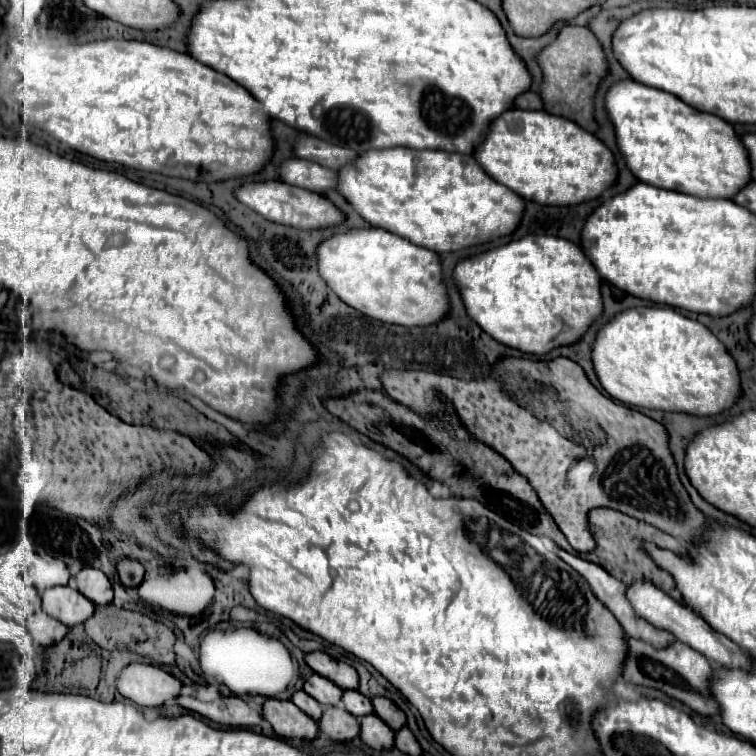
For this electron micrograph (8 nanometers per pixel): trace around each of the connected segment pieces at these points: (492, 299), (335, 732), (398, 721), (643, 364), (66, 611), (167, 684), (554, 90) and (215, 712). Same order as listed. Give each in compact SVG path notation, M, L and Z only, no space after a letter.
M527 235L519 241L511 241L503 247L485 251L477 257L463 259L455 267L455 279L461 289L467 313L497 341L523 353L545 355L557 347L575 345L583 339L593 321L603 313L601 299L601 277L593 263L585 257L579 245L549 237L549 235Z
M325 707L323 717L319 719L319 731L339 743L353 741L359 735L359 721L345 709Z
M375 697L373 707L375 707L375 715L383 719L391 731L399 731L405 727L405 713L391 699Z
M635 307L619 313L617 319L597 335L593 345L593 365L605 391L631 407L711 417L733 407L743 393L737 363L725 345L705 325L687 319L669 307Z
M73 585L47 589L41 593L41 601L45 613L69 627L87 621L95 613L95 603L89 601L79 589L73 589Z
M131 663L117 679L117 691L139 707L161 707L177 699L181 687L173 675L149 663Z
M565 25L559 37L539 53L539 63L545 75L541 85L541 97L545 101L545 111L575 121L583 129L597 133L599 125L593 115L593 95L601 85L603 77L609 73L605 51L599 39L589 27Z
M229 695L229 697L219 697L211 703L199 701L195 697L179 697L177 703L193 713L199 713L201 717L207 717L219 725L227 727L253 727L261 723L261 713L251 709L247 701L241 697Z

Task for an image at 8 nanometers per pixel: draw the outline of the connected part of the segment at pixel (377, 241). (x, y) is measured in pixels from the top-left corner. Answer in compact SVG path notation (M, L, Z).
M351 229L317 247L317 263L327 285L367 317L403 327L435 325L447 317L451 301L439 253L413 245L385 229Z

